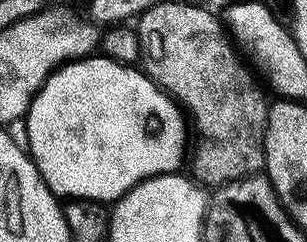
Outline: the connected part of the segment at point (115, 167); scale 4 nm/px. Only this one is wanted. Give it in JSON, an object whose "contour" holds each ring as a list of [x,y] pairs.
{"contour":[[[102,56],[66,62],[51,73],[35,93],[25,115],[26,122],[25,146],[31,160],[52,194],[63,200],[115,204],[111,202],[117,201],[122,194],[130,195],[133,187],[146,178],[157,178],[159,174],[174,175],[182,162],[184,165],[189,150],[189,122],[179,103],[148,78],[142,69],[122,66]]]}

